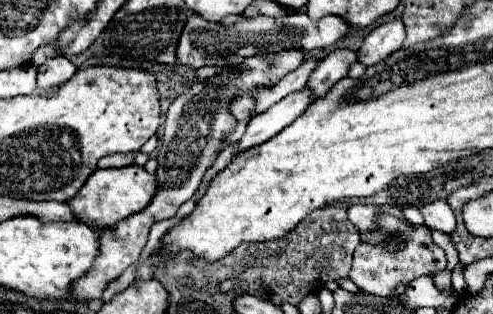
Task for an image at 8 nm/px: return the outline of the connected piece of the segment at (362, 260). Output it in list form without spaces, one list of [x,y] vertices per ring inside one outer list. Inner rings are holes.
[[[388,214],[378,216],[378,224],[388,232],[396,232],[398,236],[392,236],[392,238],[400,238],[406,244],[404,244],[404,250],[398,250],[398,252],[386,250],[386,244],[392,238],[384,240],[380,246],[370,246],[364,242],[358,244],[358,248],[354,250],[354,262],[352,262],[350,278],[358,286],[360,292],[374,294],[380,298],[388,298],[392,288],[396,288],[400,282],[412,282],[414,278],[420,278],[420,276],[434,276],[436,272],[446,268],[444,250],[432,242],[430,230],[426,226],[412,226],[412,224],[402,222],[402,220],[392,218]]]

